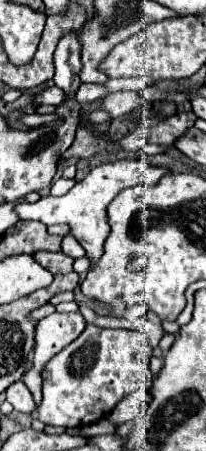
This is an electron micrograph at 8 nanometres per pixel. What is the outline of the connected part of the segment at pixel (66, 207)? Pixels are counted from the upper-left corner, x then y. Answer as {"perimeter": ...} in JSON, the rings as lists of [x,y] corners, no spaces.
{"perimeter":[[[121,159],[121,161],[113,161],[113,163],[103,163],[95,169],[91,169],[91,173],[79,181],[69,193],[61,195],[61,197],[41,197],[37,203],[27,203],[21,201],[17,205],[17,215],[19,219],[33,219],[33,221],[41,221],[45,225],[55,225],[55,223],[67,223],[73,229],[75,239],[83,245],[83,249],[87,251],[87,257],[93,263],[97,263],[97,259],[101,257],[103,251],[103,241],[109,233],[109,225],[107,225],[107,205],[113,201],[113,197],[127,187],[135,187],[135,185],[153,185],[159,183],[161,177],[165,177],[167,173],[171,173],[171,169],[167,167],[155,167],[151,163],[147,163],[145,159]]]}

